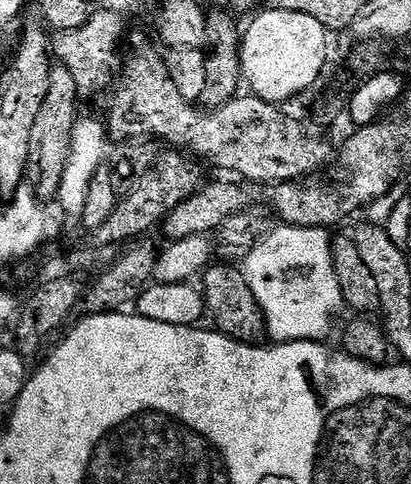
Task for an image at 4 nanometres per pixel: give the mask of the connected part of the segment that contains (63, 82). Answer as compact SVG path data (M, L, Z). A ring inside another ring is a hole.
M62 64L52 65L49 90L45 92L45 100L37 111L37 120L33 120L25 177L28 185L35 186L34 193L40 201L52 201L58 197L61 178L71 151L71 133L80 113L79 98L81 91L77 88L77 80L73 80L73 72L69 72L69 68Z

